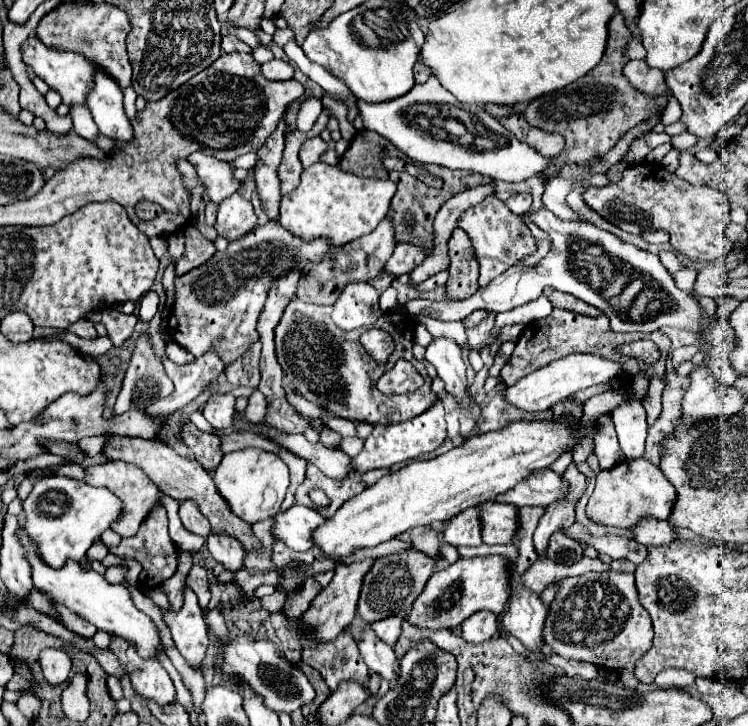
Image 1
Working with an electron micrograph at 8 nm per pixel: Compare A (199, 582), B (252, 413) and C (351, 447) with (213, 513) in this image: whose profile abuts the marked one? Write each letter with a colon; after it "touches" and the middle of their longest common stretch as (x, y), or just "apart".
A: apart
B: apart
C: apart

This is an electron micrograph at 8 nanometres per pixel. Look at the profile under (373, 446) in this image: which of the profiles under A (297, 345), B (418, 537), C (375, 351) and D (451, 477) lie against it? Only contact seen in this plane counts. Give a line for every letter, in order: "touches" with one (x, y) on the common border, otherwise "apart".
A: touches (408, 419)
B: apart
C: apart
D: touches (408, 461)

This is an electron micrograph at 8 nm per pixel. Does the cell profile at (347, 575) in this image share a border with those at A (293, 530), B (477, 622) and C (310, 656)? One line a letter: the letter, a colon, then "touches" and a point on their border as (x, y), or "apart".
A: apart
B: apart
C: touches (335, 638)

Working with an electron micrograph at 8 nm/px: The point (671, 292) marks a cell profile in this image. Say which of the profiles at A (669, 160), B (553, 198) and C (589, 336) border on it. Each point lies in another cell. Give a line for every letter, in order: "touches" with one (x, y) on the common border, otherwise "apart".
A: apart
B: touches (562, 219)
C: touches (611, 326)

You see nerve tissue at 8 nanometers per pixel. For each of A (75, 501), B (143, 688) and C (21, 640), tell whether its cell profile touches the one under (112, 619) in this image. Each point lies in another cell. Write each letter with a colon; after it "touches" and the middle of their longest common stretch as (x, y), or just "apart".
A: touches (39, 554)
B: touches (139, 654)
C: apart

